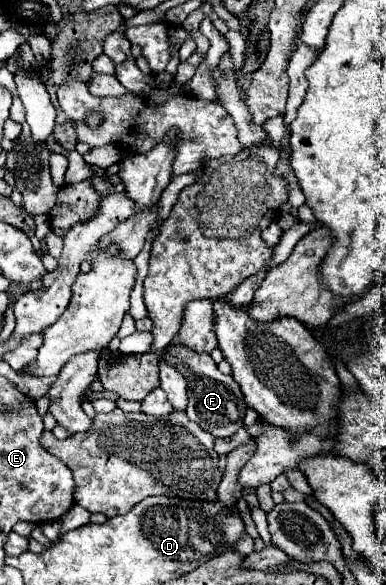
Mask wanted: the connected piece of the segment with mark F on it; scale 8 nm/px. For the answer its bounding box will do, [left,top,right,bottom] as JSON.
[167,338,247,438]

